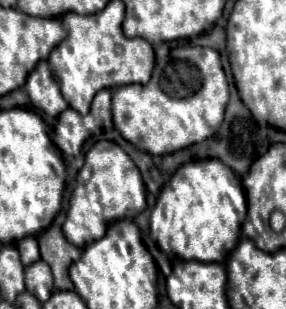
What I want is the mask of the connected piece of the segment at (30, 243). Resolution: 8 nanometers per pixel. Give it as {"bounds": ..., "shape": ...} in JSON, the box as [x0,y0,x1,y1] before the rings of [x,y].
{"bounds":[16,236,40,266],"shape":[[[28,236],[28,238],[20,240],[20,242],[16,244],[16,248],[18,248],[18,252],[20,252],[20,260],[22,260],[22,264],[24,264],[24,266],[30,266],[32,262],[40,260],[38,242],[36,242],[36,238],[34,238],[34,236]]]}

